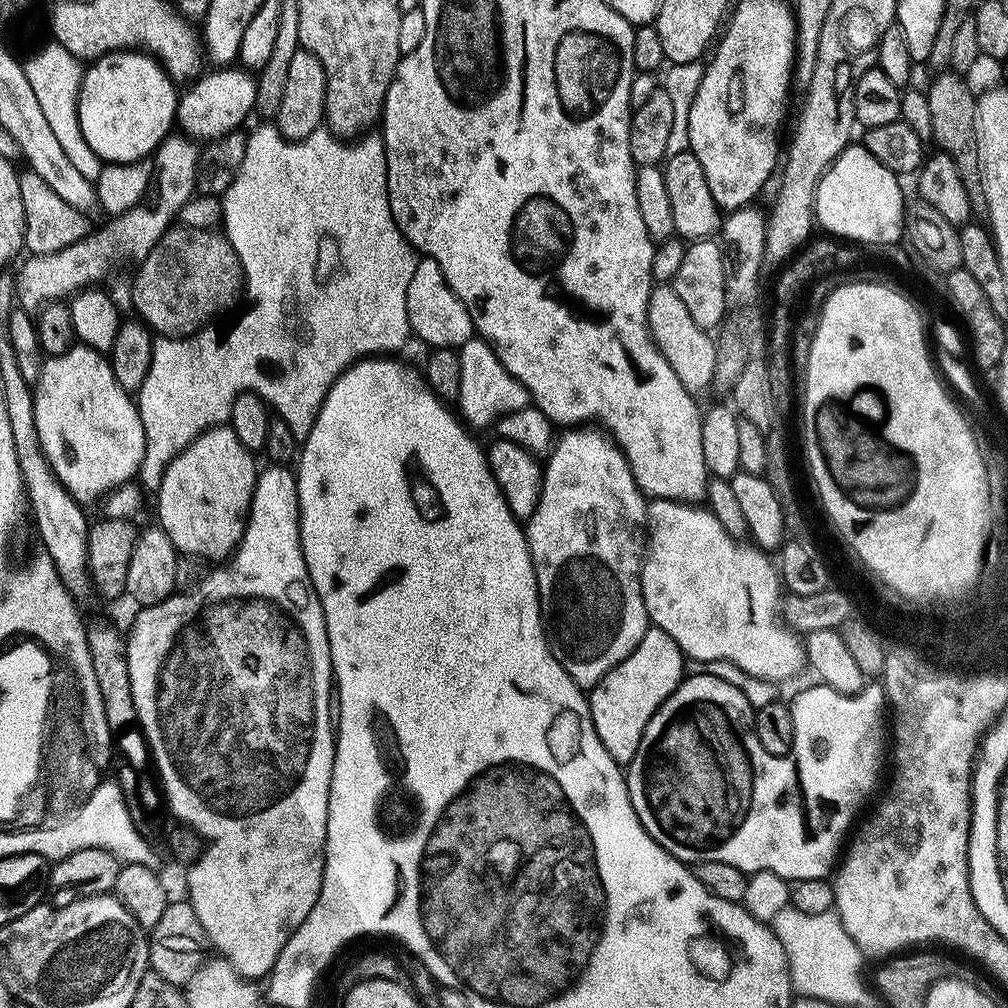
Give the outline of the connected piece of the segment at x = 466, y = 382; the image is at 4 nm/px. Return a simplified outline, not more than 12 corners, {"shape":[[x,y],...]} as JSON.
{"shape":[[467,340],[458,412],[469,429],[529,407],[485,340]]}

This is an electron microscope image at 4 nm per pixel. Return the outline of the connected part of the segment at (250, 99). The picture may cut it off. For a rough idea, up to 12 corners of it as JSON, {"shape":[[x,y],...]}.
{"shape":[[224,66],[177,101],[179,131],[211,142],[256,105],[257,79]]}

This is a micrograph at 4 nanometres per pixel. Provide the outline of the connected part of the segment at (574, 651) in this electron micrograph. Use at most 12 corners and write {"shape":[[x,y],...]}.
{"shape":[[555,437],[526,522],[548,649],[588,690],[650,627],[648,504],[616,441]]}

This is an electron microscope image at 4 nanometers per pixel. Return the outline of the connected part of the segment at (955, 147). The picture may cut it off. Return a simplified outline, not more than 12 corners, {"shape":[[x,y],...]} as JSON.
{"shape":[[931,77],[933,143],[958,169],[973,219],[989,225],[974,130],[977,93]]}

